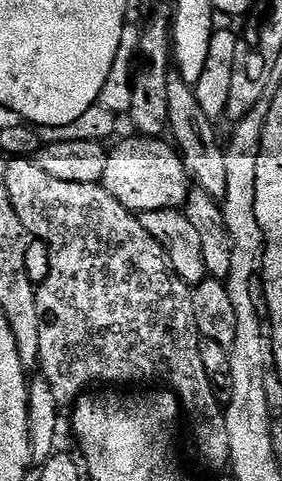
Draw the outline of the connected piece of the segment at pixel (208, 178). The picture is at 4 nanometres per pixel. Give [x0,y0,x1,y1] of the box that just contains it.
[167,73,227,201]

